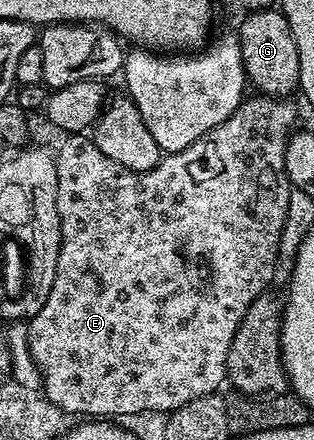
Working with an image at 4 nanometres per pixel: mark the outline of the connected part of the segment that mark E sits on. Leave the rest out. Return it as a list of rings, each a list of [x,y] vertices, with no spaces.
[[[255,93],[254,98],[251,96],[243,97],[242,102],[236,108],[236,112],[232,112],[232,116],[228,116],[228,120],[224,120],[224,124],[216,124],[216,128],[212,128],[212,132],[208,132],[206,137],[196,140],[196,144],[188,144],[188,148],[184,148],[175,154],[166,154],[156,164],[156,168],[152,168],[148,172],[132,172],[128,168],[124,168],[124,164],[116,164],[116,160],[104,156],[104,152],[100,152],[100,148],[96,148],[93,137],[87,136],[85,133],[72,134],[63,137],[62,147],[56,150],[54,154],[54,163],[56,164],[56,204],[60,212],[60,228],[62,229],[62,243],[60,244],[60,256],[56,260],[56,280],[52,280],[52,292],[48,292],[48,300],[44,300],[44,308],[40,308],[40,312],[36,312],[36,316],[29,319],[28,328],[25,327],[24,333],[26,343],[30,349],[32,360],[36,364],[36,368],[42,377],[42,385],[40,387],[43,394],[46,394],[48,400],[52,404],[65,412],[69,416],[75,414],[86,414],[90,420],[118,420],[121,414],[142,414],[145,410],[163,410],[169,412],[180,408],[184,404],[188,404],[192,400],[196,400],[200,396],[208,396],[209,394],[219,393],[227,381],[226,376],[226,360],[228,358],[228,348],[232,346],[232,336],[236,334],[236,328],[240,326],[240,320],[244,320],[244,312],[248,312],[248,308],[252,304],[252,300],[256,300],[256,296],[267,293],[270,281],[274,278],[274,265],[280,262],[278,249],[280,248],[280,232],[284,232],[284,216],[288,216],[288,196],[291,192],[290,178],[286,175],[286,165],[284,164],[284,156],[286,155],[286,139],[294,133],[298,118],[298,110],[286,98],[271,98],[268,94]]]

